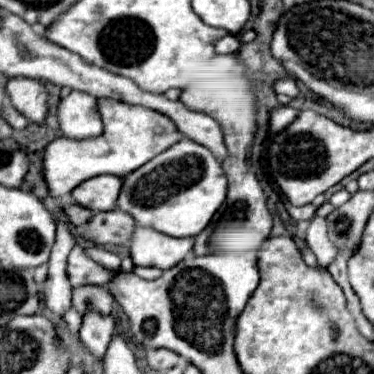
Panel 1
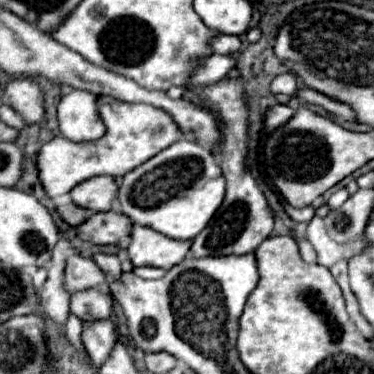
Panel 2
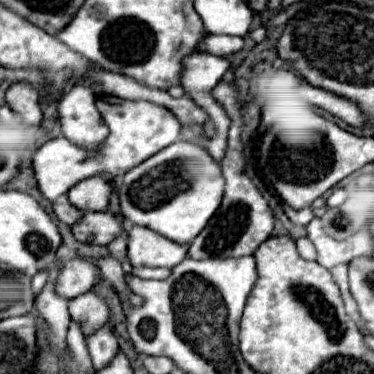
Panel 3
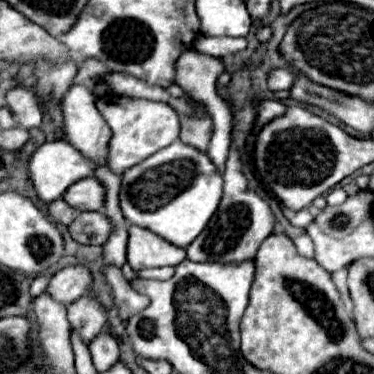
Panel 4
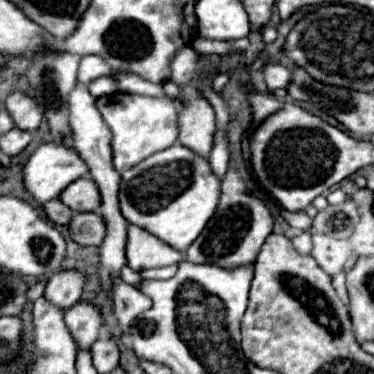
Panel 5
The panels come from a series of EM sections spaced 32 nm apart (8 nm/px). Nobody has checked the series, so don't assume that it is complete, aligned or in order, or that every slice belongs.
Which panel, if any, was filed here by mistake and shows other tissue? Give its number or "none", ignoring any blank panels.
none

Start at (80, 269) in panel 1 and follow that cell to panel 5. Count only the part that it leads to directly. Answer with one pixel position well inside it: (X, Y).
(65, 288)

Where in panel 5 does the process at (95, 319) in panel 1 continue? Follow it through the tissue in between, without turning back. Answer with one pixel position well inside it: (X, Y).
(106, 354)

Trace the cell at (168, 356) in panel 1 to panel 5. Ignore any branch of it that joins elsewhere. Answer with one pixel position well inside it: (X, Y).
(159, 373)

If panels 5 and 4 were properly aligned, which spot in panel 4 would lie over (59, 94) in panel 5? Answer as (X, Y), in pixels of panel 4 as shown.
(59, 94)

